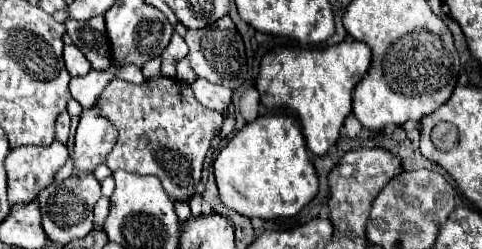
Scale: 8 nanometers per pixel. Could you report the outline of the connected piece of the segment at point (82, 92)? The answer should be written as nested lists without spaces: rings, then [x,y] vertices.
[[[109,68],[109,72],[91,70],[87,76],[81,76],[81,78],[75,76],[75,78],[71,78],[71,84],[69,84],[71,96],[73,96],[83,108],[91,108],[91,106],[95,104],[95,98],[99,98],[99,94],[103,92],[105,84],[107,84],[111,78],[117,78],[115,68]]]

